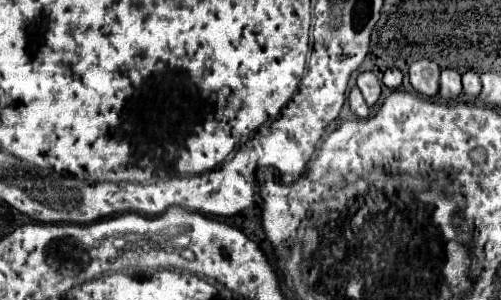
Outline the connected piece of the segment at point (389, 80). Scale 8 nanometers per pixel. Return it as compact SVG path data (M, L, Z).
M389 68L389 70L385 72L385 76L383 76L383 84L385 84L387 88L391 88L391 90L399 88L399 86L401 86L401 80L403 80L403 74L401 74L401 70L397 70L397 68Z

